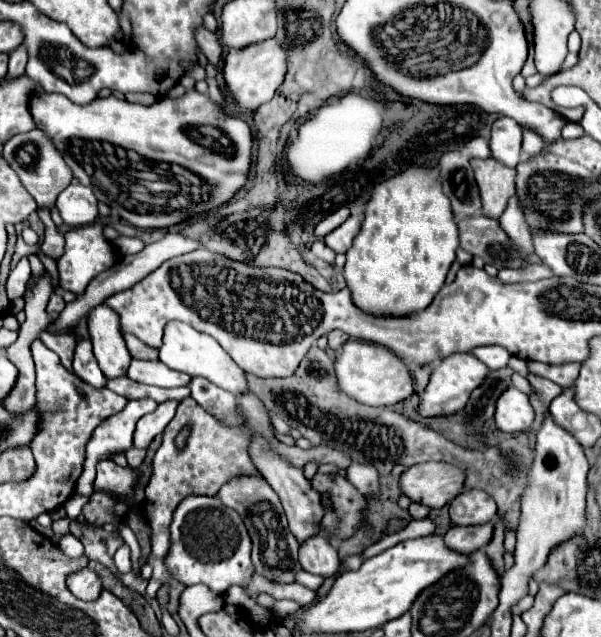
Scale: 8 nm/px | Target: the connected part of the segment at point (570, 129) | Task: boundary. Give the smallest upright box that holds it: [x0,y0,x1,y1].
[561,122,584,139]

